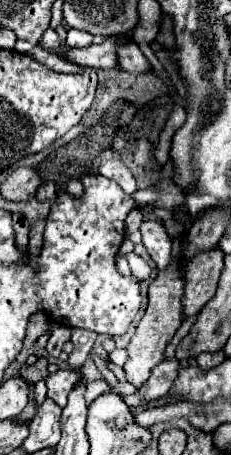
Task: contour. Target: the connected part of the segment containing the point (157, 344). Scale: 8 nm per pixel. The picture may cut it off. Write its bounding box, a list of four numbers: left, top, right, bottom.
[122,238,184,390]

